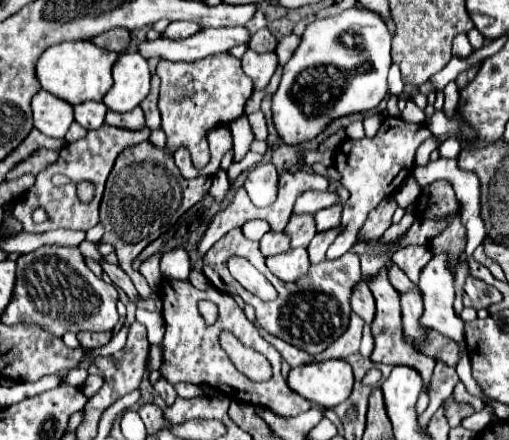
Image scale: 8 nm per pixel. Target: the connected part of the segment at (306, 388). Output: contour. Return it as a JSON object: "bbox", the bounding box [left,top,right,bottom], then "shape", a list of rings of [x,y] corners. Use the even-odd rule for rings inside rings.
{"bbox":[288,359,354,409],"shape":[[[330,359],[292,369],[288,385],[304,399],[318,403],[324,409],[332,409],[350,397],[354,375],[348,361]]]}

